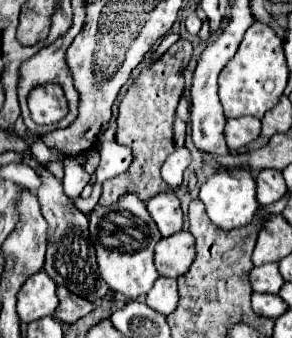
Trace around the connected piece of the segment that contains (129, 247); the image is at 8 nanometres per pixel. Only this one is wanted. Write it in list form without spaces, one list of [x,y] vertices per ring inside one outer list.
[[[127,194],[117,202],[117,206],[111,208],[97,206],[89,214],[89,222],[91,222],[89,226],[91,242],[97,250],[99,274],[107,282],[107,286],[113,292],[119,292],[131,300],[145,296],[159,278],[153,266],[153,248],[161,238],[157,224],[153,222],[153,218],[145,208],[145,202],[141,202],[135,194]]]

